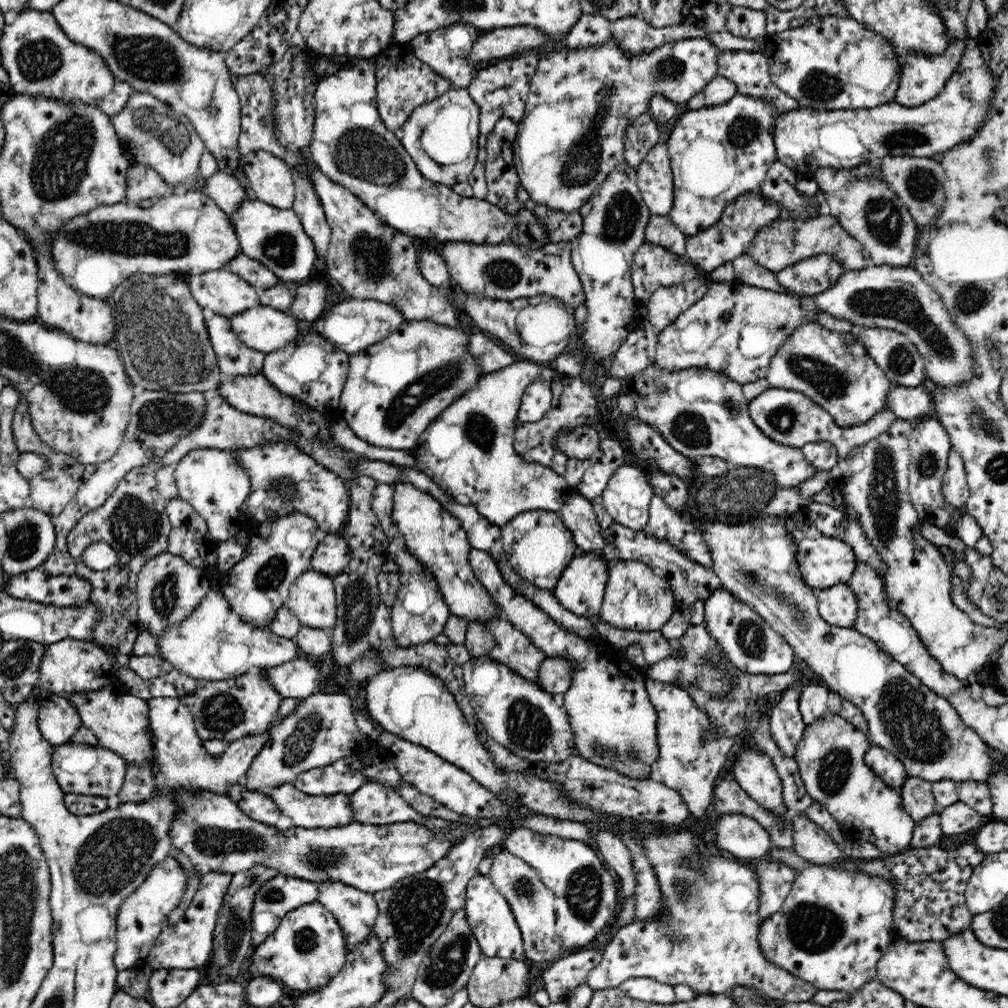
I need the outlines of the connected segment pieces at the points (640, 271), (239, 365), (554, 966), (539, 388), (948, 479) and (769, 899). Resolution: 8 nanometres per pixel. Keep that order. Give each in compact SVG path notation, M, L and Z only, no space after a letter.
M645 243L637 250L637 253L633 256L630 272L634 297L636 297L635 304L638 306L646 305L656 287L671 287L672 285L709 276L709 273L704 271L698 264L693 264L687 254L678 256L663 246L651 243Z
M215 314L204 318L204 325L222 376L232 378L261 374L265 353L248 348L231 329L228 318Z
M594 949L575 950L568 957L554 961L542 974L543 989L550 1003L567 1002L570 995L586 983L589 970L602 960L602 953Z
M536 380L526 387L520 406L518 406L517 422L538 422L544 418L553 403L550 384L550 381Z
M950 446L948 450L947 468L943 476L942 494L946 504L954 508L963 508L970 489L967 485L965 464L958 451Z
M767 856L752 861L759 880L760 922L774 916L784 904L792 888L796 873L790 867L768 861Z

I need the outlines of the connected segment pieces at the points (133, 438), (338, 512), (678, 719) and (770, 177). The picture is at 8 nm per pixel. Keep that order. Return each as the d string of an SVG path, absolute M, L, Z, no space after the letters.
M163 390L137 391L131 404L128 426L116 454L110 460L98 464L90 478L79 486L74 498L64 507L64 510L51 519L52 525L54 525L54 533L56 533L56 544L54 544L54 550L48 554L48 558L40 564L39 568L54 576L75 575L77 566L72 555L68 553L68 547L66 547L66 536L74 528L74 524L88 510L102 506L106 499L110 498L112 492L116 490L120 480L134 467L156 466L183 436L196 430L204 418L206 401L204 393L198 390L184 393L172 393Z
M278 441L263 447L242 449L234 455L251 480L250 495L242 510L257 522L299 510L311 516L323 534L337 534L345 526L350 506L349 487L338 479L336 473L318 465L310 455L298 450L294 443Z
M646 674L642 676L642 683L644 683L644 689L652 701L652 705L657 713L656 724L656 745L658 745L658 758L654 760L654 764L651 766L651 774L649 776L653 781L660 781L664 783L668 788L676 790L682 795L683 801L688 805L691 814L696 818L702 818L704 815L708 815L712 807L712 796L714 780L716 776L720 774L722 766L728 765L728 752L732 750L732 746L736 742L736 738L730 737L718 737L712 739L707 743L704 743L704 732L710 728L711 722L709 722L708 716L703 716L703 713L696 707L692 697L684 691L671 683L660 682L648 677Z
M775 161L760 185L762 199L778 203L778 218L806 220L825 213L824 202L818 193L810 196L800 192L795 186L798 174L784 164Z

